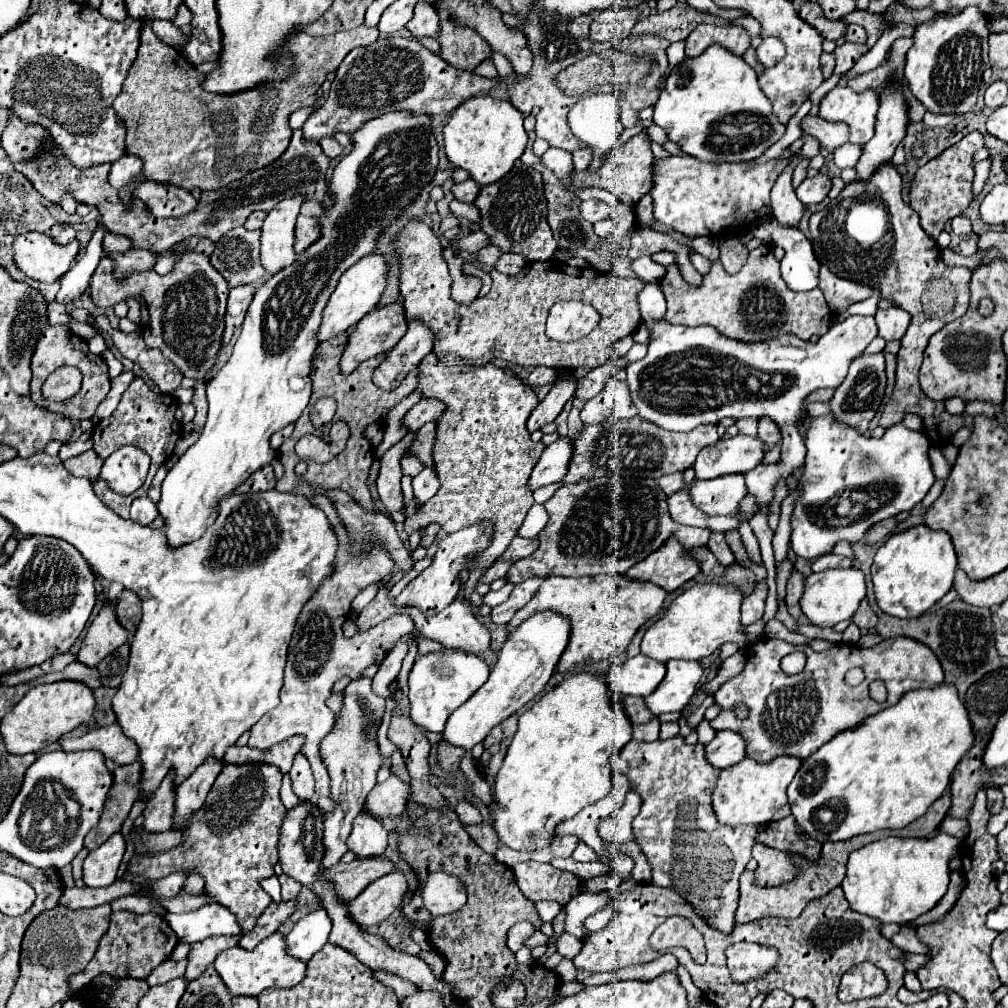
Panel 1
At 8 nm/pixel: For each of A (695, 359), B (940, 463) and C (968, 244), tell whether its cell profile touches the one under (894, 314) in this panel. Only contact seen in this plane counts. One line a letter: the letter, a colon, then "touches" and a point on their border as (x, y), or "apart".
A: touches (876, 325)
B: apart
C: apart

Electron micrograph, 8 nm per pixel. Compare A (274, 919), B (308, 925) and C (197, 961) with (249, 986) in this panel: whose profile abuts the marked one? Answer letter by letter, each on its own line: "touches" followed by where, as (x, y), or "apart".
A: touches (257, 944)
B: touches (290, 955)
C: touches (223, 951)

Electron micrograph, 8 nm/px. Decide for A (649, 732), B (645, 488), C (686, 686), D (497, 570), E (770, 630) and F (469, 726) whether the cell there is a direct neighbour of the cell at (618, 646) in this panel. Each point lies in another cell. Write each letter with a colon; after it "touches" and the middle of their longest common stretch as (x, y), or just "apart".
A: apart
B: touches (584, 576)
C: apart
D: apart
E: apart
F: touches (555, 613)

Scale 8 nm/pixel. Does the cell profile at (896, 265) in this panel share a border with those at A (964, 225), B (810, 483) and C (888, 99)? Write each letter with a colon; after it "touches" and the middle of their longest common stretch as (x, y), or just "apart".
A: apart
B: touches (926, 438)
C: touches (872, 175)

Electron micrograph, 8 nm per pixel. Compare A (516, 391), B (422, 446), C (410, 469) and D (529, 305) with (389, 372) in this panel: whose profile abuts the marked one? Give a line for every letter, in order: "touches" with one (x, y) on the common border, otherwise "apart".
A: touches (423, 359)
B: apart
C: apart
D: touches (426, 330)

